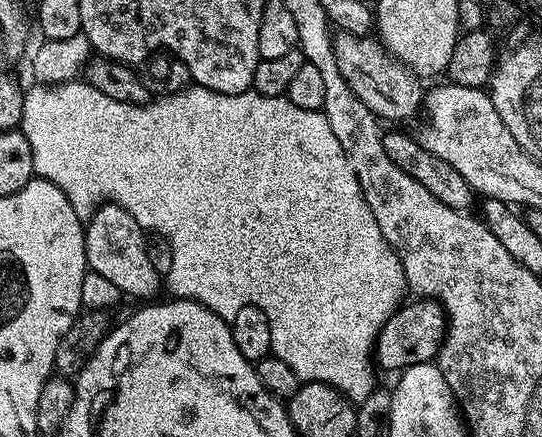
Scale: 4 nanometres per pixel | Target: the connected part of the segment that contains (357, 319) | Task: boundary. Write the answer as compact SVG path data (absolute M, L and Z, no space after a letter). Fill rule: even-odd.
M87 81L78 82L49 82L23 92L24 108L19 130L23 131L26 141L30 141L36 175L58 185L82 221L91 219L97 209L111 200L117 207L126 209L126 213L130 213L130 217L134 217L145 232L167 237L174 253L174 265L166 276L167 282L172 282L173 296L192 299L211 310L224 307L232 295L236 295L236 299L256 299L254 306L262 309L270 321L271 354L286 361L286 365L290 365L302 381L329 383L332 387L343 388L344 379L370 378L372 367L374 371L376 338L386 320L401 306L408 282L400 258L382 235L370 205L364 200L358 177L344 156L342 145L338 145L338 137L334 137L330 130L330 121L326 121L324 112L298 109L298 105L284 95L260 95L251 89L237 95L227 95L199 85L188 85L172 94L161 94L143 105L123 103L99 92ZM216 275L220 275L220 291L216 291ZM344 331L348 334L348 347L344 347Z

